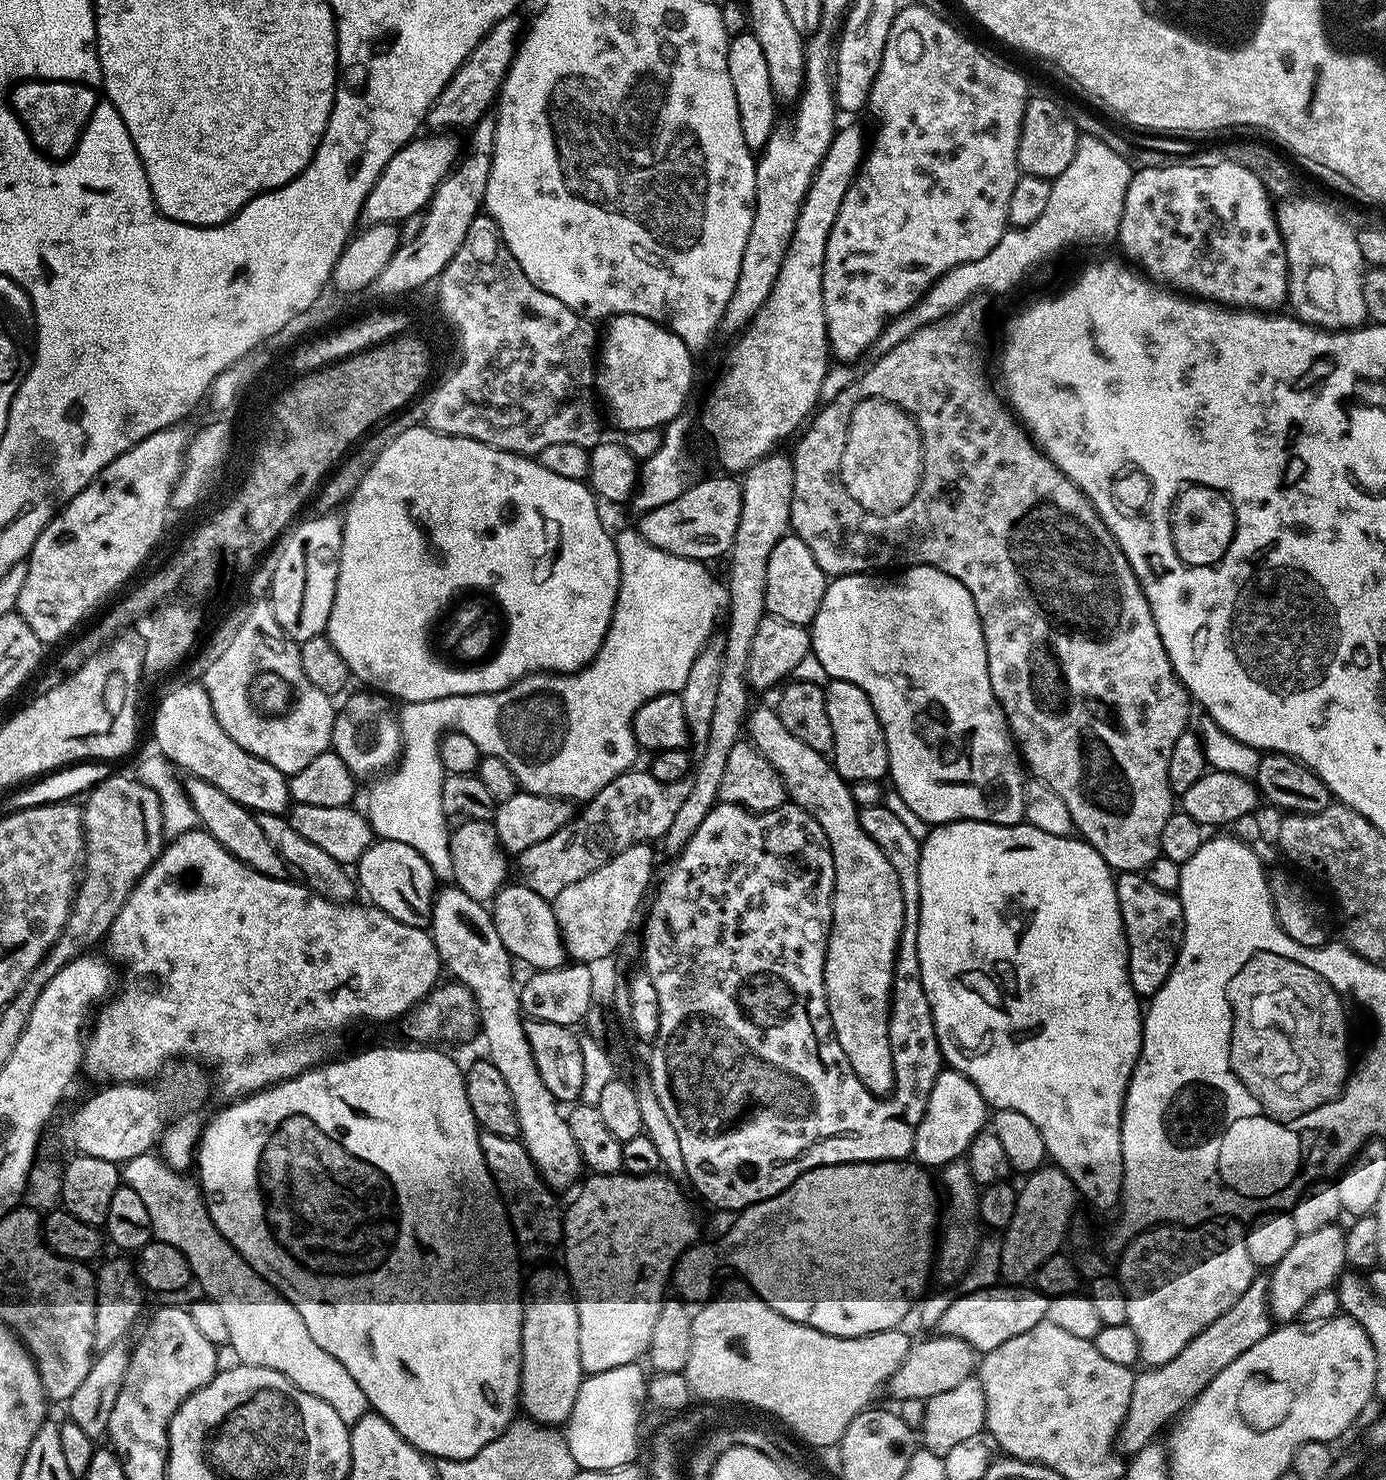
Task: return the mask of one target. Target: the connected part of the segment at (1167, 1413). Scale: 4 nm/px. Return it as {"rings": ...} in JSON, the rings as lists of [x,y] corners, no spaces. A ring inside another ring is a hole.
{"rings":[[[1256,1275],[1250,1286],[1246,1286],[1246,1294],[1242,1294],[1226,1314],[1214,1318],[1206,1330],[1194,1334],[1170,1362],[1148,1366],[1143,1369],[1145,1372],[1135,1373],[1134,1390],[1130,1390],[1130,1410],[1126,1410],[1126,1418],[1116,1436],[1116,1448],[1125,1457],[1131,1458],[1153,1443],[1159,1437],[1156,1435],[1164,1427],[1167,1429],[1198,1398],[1198,1394],[1202,1394],[1202,1390],[1206,1390],[1206,1386],[1234,1362],[1234,1358],[1242,1358],[1250,1346],[1262,1342],[1262,1338],[1272,1331],[1274,1321],[1268,1310],[1268,1282],[1267,1275]]]}

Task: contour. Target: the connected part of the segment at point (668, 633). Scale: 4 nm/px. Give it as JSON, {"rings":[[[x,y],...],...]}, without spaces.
{"rings":[[[639,531],[616,532],[614,536],[616,551],[618,552],[618,562],[620,563],[620,589],[616,597],[616,605],[612,611],[612,622],[608,625],[608,633],[604,635],[602,646],[598,654],[579,672],[566,672],[557,674],[555,672],[533,672],[530,676],[523,676],[518,682],[514,682],[506,690],[498,690],[490,694],[470,694],[469,696],[452,696],[449,700],[431,700],[428,702],[428,721],[433,726],[448,724],[451,731],[466,734],[466,738],[474,738],[474,746],[478,746],[485,756],[497,756],[510,766],[514,774],[517,785],[530,795],[542,795],[556,797],[559,800],[569,800],[571,802],[587,802],[593,796],[597,796],[607,784],[614,782],[622,773],[629,771],[636,760],[638,745],[634,738],[632,723],[634,714],[650,698],[658,698],[667,692],[679,694],[686,686],[686,678],[690,675],[690,666],[694,663],[694,658],[702,650],[702,646],[717,631],[716,619],[721,619],[722,613],[728,606],[728,590],[723,583],[720,584],[708,573],[709,565],[699,560],[687,560],[681,556],[675,556],[669,552],[658,550],[658,546],[650,546],[646,538],[642,538]]]}

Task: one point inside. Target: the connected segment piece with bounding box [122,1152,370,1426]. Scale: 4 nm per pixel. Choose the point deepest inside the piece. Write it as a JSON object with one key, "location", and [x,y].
{"location":[265,1329]}

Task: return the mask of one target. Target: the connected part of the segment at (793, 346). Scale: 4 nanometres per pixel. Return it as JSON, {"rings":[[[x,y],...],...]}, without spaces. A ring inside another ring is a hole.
{"rings":[[[848,124],[845,128],[843,125],[830,142],[830,150],[826,150],[806,190],[806,198],[798,210],[794,238],[790,238],[790,246],[786,246],[786,258],[782,258],[782,270],[778,270],[778,278],[774,278],[770,298],[762,302],[758,314],[754,314],[750,323],[733,339],[737,340],[724,360],[724,369],[708,392],[708,401],[704,404],[704,413],[698,416],[698,424],[712,439],[712,452],[725,473],[743,474],[763,456],[772,455],[787,436],[797,435],[798,429],[821,403],[822,378],[826,378],[830,367],[828,327],[822,298],[826,242],[830,238],[830,230],[834,230],[838,210],[842,210],[842,198],[846,198],[846,190],[850,190],[852,179],[859,172],[865,155],[866,136],[864,140],[863,130],[856,124]]]}

